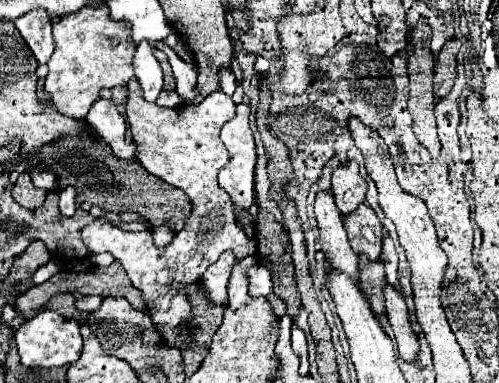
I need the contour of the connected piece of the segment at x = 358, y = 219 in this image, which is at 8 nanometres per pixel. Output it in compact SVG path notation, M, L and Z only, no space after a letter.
M359 204L359 208L343 216L343 226L349 236L349 244L357 254L367 254L369 260L377 260L381 254L383 226L373 208Z

